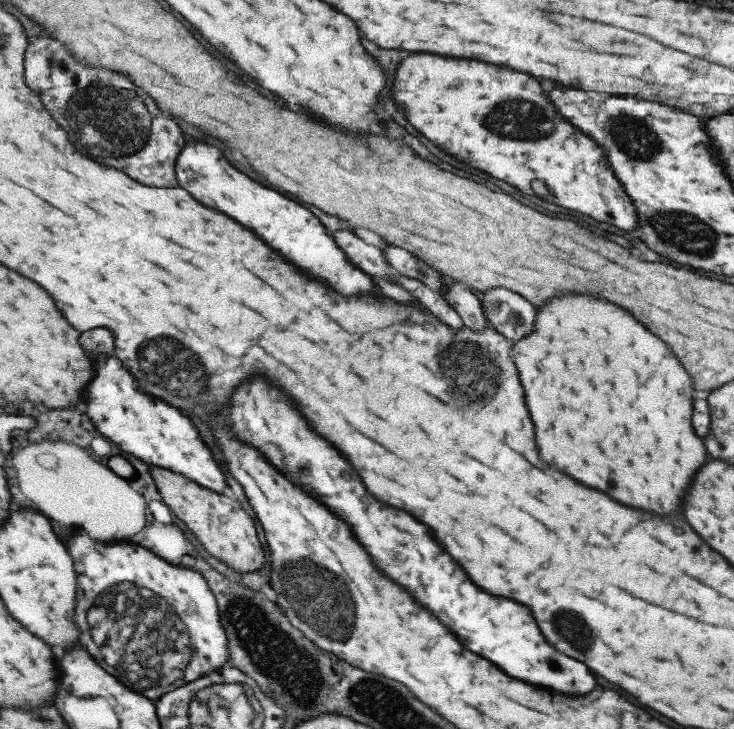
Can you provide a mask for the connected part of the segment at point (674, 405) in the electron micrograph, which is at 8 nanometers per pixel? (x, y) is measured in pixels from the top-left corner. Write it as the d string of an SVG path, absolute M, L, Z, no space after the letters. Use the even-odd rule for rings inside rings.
M565 294L559 298L549 300L545 306L539 308L537 314L537 324L533 332L515 341L511 356L519 368L519 374L523 376L523 386L527 392L527 404L531 408L531 416L535 420L535 426L539 428L539 452L543 452L543 460L549 464L555 464L563 468L569 476L575 476L583 484L591 484L593 488L599 488L603 492L611 492L615 500L623 500L623 504L631 504L633 508L641 508L647 512L657 512L657 514L677 514L679 502L683 498L683 492L695 474L697 466L705 462L705 448L701 440L693 434L691 428L691 408L693 408L693 387L691 387L691 377L689 373L677 362L675 355L668 346L655 334L651 334L645 326L641 326L625 308L615 306L605 300L597 300L587 294Z

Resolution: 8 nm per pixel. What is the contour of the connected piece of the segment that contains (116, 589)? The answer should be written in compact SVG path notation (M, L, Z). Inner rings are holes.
M83 528L71 534L67 548L79 574L75 622L81 628L80 641L89 649L95 662L101 664L109 674L123 681L133 691L155 701L181 685L229 665L229 640L225 628L221 626L217 600L207 580L199 572L177 568L137 543L109 546L95 542Z

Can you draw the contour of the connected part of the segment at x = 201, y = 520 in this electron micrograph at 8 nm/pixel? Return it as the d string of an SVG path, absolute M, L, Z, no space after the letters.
M153 465L149 466L149 471L162 500L171 507L209 554L225 562L239 574L252 573L263 566L265 550L257 538L259 530L251 514L237 500L231 500L171 469Z

